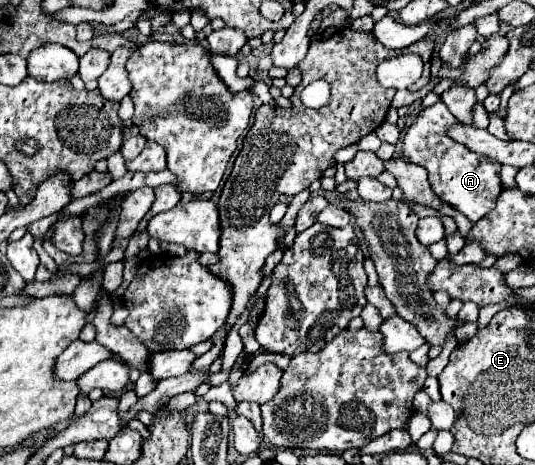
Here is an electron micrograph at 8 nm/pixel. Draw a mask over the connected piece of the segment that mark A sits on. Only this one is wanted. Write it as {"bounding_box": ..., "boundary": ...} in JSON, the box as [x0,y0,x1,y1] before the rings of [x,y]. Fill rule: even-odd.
{"bounding_box":[404,101,502,223],"boundary":[[[442,101],[428,109],[422,109],[408,133],[404,135],[404,157],[416,165],[422,165],[428,171],[428,181],[434,193],[446,205],[450,205],[452,209],[466,215],[472,223],[476,223],[496,205],[496,197],[502,189],[500,163],[494,163],[488,157],[480,157],[468,147],[452,141],[446,135],[446,129],[454,123],[458,123],[456,117],[448,111],[448,107]]]}

